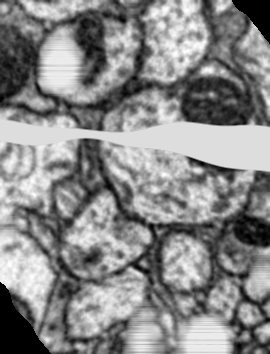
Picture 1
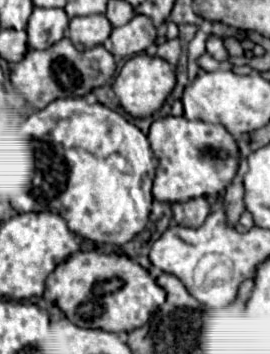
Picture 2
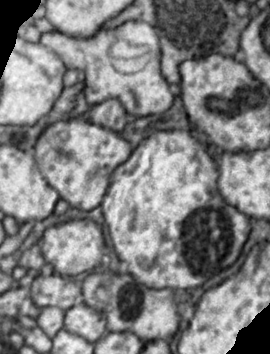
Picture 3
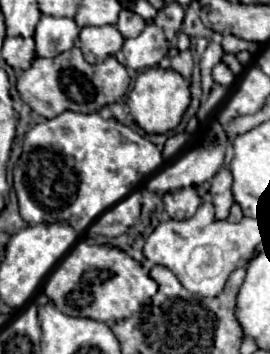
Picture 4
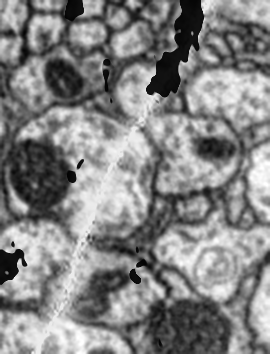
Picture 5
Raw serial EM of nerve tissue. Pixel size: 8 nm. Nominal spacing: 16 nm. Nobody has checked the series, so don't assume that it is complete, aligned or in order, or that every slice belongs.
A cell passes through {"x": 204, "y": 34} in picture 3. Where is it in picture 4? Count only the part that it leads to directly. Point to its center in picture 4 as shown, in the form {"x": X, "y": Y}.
{"x": 176, "y": 331}

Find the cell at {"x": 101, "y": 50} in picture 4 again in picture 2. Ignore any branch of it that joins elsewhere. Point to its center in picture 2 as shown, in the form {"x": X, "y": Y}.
{"x": 85, "y": 32}

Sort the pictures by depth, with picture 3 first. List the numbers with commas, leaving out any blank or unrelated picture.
3, 1, 2, 5, 4

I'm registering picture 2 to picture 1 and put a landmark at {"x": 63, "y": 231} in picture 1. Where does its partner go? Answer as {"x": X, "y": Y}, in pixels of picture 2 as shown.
{"x": 215, "y": 191}

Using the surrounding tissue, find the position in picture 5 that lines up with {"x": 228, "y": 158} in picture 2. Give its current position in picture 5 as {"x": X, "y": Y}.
{"x": 230, "y": 153}

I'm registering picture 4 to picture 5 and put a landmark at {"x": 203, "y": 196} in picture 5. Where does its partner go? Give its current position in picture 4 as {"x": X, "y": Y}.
{"x": 191, "y": 191}

